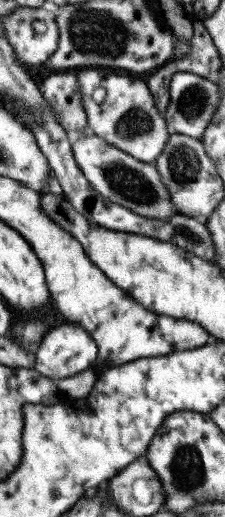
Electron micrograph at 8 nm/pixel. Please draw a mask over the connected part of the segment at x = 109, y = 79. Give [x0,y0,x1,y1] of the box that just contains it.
[74,69,169,163]

